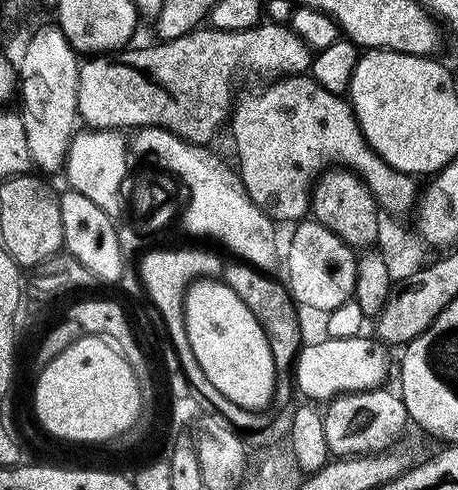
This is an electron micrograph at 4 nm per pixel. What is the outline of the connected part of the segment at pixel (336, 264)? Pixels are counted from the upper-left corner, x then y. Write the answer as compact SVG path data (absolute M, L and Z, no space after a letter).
M313 219L295 224L288 249L284 251L287 288L299 306L311 306L330 313L353 298L357 279L358 257L353 248L338 235Z

